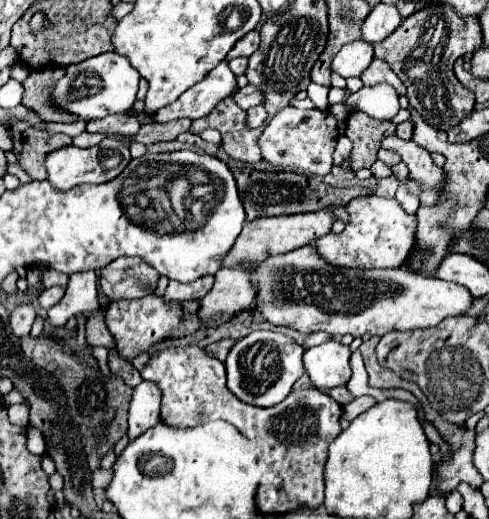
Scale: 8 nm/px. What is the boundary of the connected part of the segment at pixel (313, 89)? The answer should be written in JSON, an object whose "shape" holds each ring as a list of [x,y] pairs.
{"shape":[[[313,82],[307,88],[307,96],[315,102],[315,106],[319,110],[327,110],[327,92],[329,92],[329,88],[319,86],[319,84],[313,84]]]}

